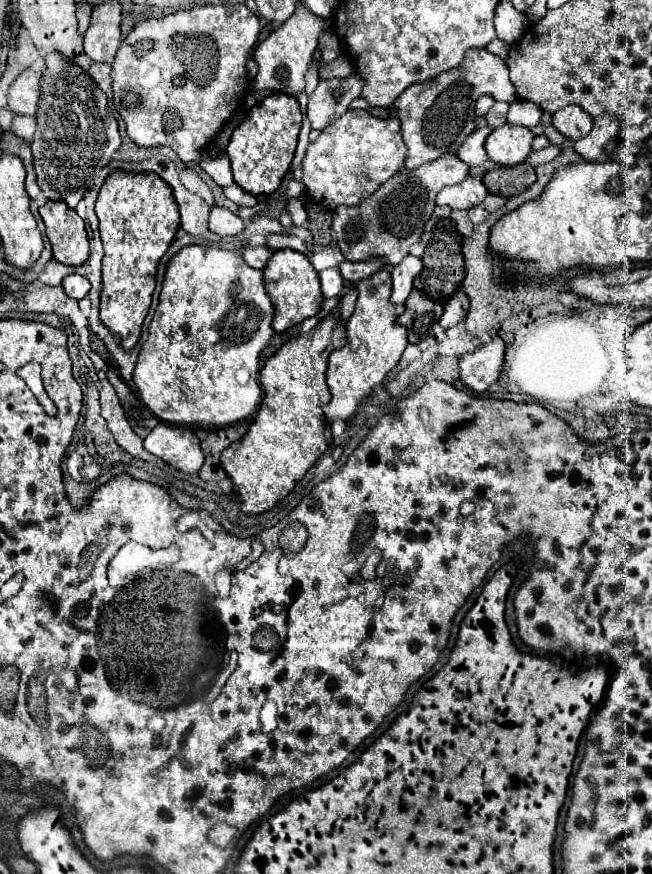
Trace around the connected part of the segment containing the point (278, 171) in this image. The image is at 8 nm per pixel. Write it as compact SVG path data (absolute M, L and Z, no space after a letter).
M275 92L263 98L259 104L255 104L249 110L247 118L231 134L227 146L227 156L231 160L235 182L247 194L253 196L275 192L291 166L299 130L301 130L301 110L295 96Z

